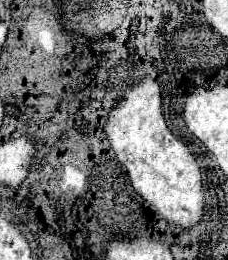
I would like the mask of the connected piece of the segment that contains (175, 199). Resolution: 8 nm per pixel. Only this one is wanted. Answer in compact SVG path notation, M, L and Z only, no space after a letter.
M144 77L132 85L122 99L110 109L102 125L106 139L110 141L116 159L124 165L132 187L142 195L152 211L160 213L168 223L180 225L184 229L194 227L204 213L204 191L200 169L190 153L190 149L176 139L166 125L164 141L164 115L160 87L154 79Z

